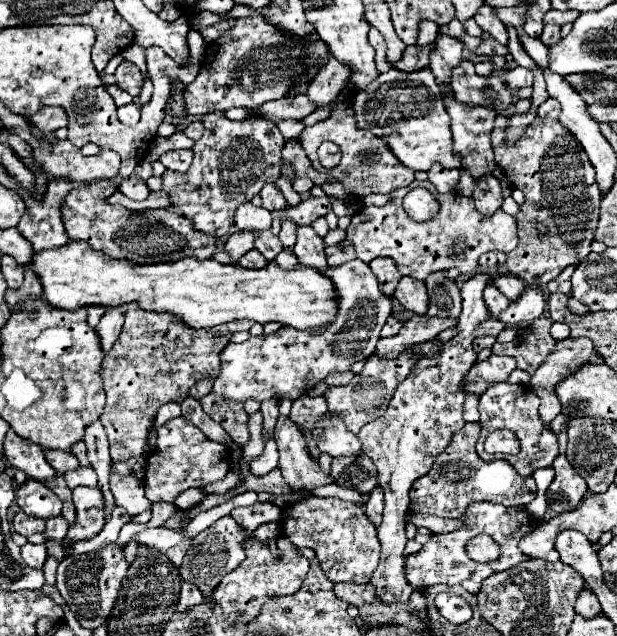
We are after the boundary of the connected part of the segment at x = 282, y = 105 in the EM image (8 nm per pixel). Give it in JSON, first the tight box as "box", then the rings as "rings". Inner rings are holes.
{"box":[259,96,317,122],"rings":[[[287,96],[287,98],[265,102],[263,106],[259,106],[259,112],[261,112],[261,118],[265,118],[269,122],[275,122],[279,118],[303,120],[315,108],[317,108],[315,102],[311,102],[307,96]]]}

